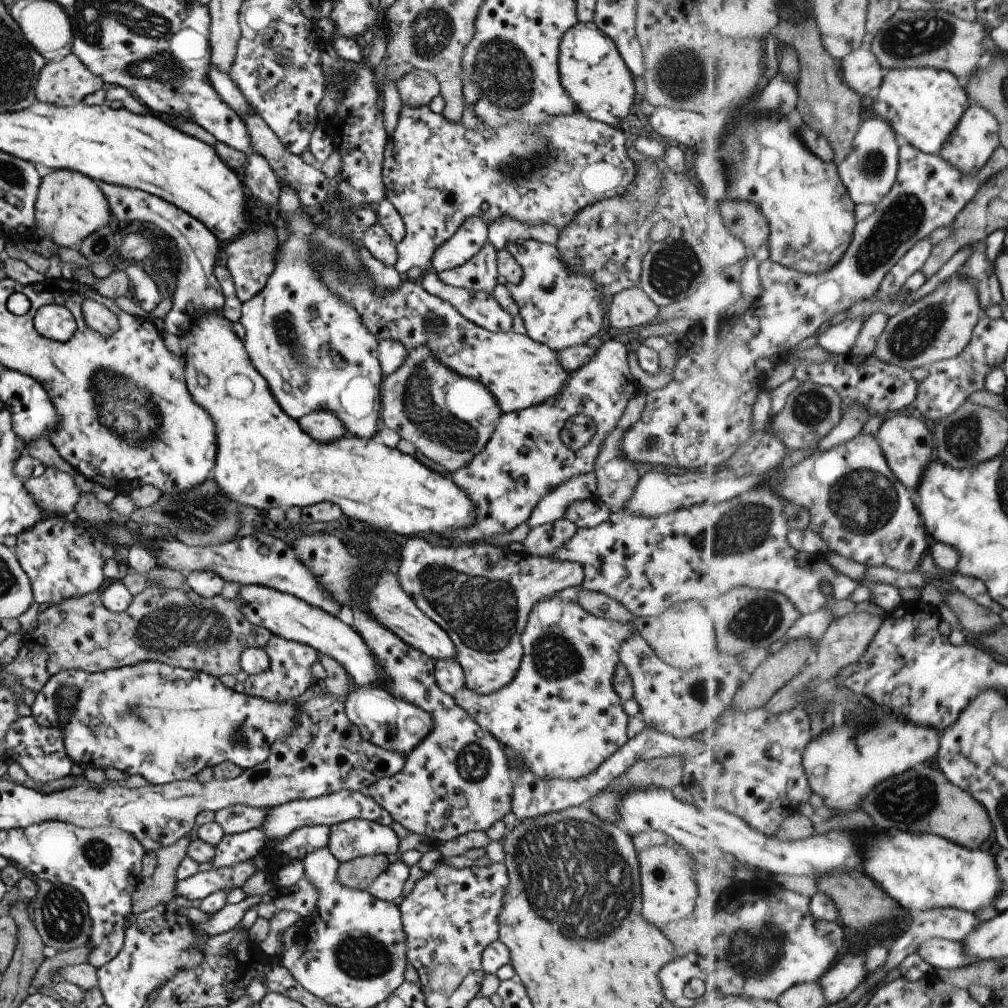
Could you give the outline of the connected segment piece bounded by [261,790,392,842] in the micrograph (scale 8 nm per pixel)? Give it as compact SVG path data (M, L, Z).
M339 790L339 792L330 793L326 796L293 800L269 809L269 814L265 816L265 820L261 824L261 832L265 834L267 840L277 842L283 837L288 836L293 830L305 826L326 825L331 827L333 824L359 819L365 819L384 826L389 826L392 823L389 814L373 798L366 796L365 793Z

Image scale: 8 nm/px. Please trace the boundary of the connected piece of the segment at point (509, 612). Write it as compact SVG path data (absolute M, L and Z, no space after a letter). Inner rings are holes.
M414 536L403 544L396 576L401 590L413 600L417 609L437 624L455 646L455 661L462 669L464 687L477 694L490 694L509 684L519 669L523 656L519 639L533 604L558 594L567 586L580 587L584 571L577 562L551 560L524 551L512 552L504 546L483 543L435 546Z

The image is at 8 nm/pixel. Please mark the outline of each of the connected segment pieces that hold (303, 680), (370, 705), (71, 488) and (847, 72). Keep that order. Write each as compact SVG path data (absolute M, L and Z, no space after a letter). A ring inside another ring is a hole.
M274 635L269 638L263 650L270 659L270 668L257 675L247 675L246 680L243 682L244 694L267 700L269 703L299 699L300 695L309 689L309 686L315 681L313 676L309 674L309 664L319 660L321 658L319 654L305 644L285 640L285 638Z
M358 685L357 689L345 694L342 704L346 718L357 728L363 740L404 756L420 745L433 728L431 716L427 712L391 696L382 687Z
M45 467L41 476L27 478L23 488L33 498L35 506L39 506L43 512L63 517L72 517L80 494L74 478L48 467Z
M870 46L859 50L841 61L843 80L861 94L867 94L873 88L881 88L887 70L881 65Z

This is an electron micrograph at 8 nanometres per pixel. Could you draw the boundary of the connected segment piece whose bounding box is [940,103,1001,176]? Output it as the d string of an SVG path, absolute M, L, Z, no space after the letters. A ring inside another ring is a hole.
M972 103L969 110L965 112L964 119L961 120L957 132L949 140L947 148L941 150L940 156L944 157L945 160L951 160L961 172L975 176L977 172L981 172L981 168L987 166L989 158L1001 145L1000 128L1001 124L999 124L999 120L995 118L995 114L991 110Z

